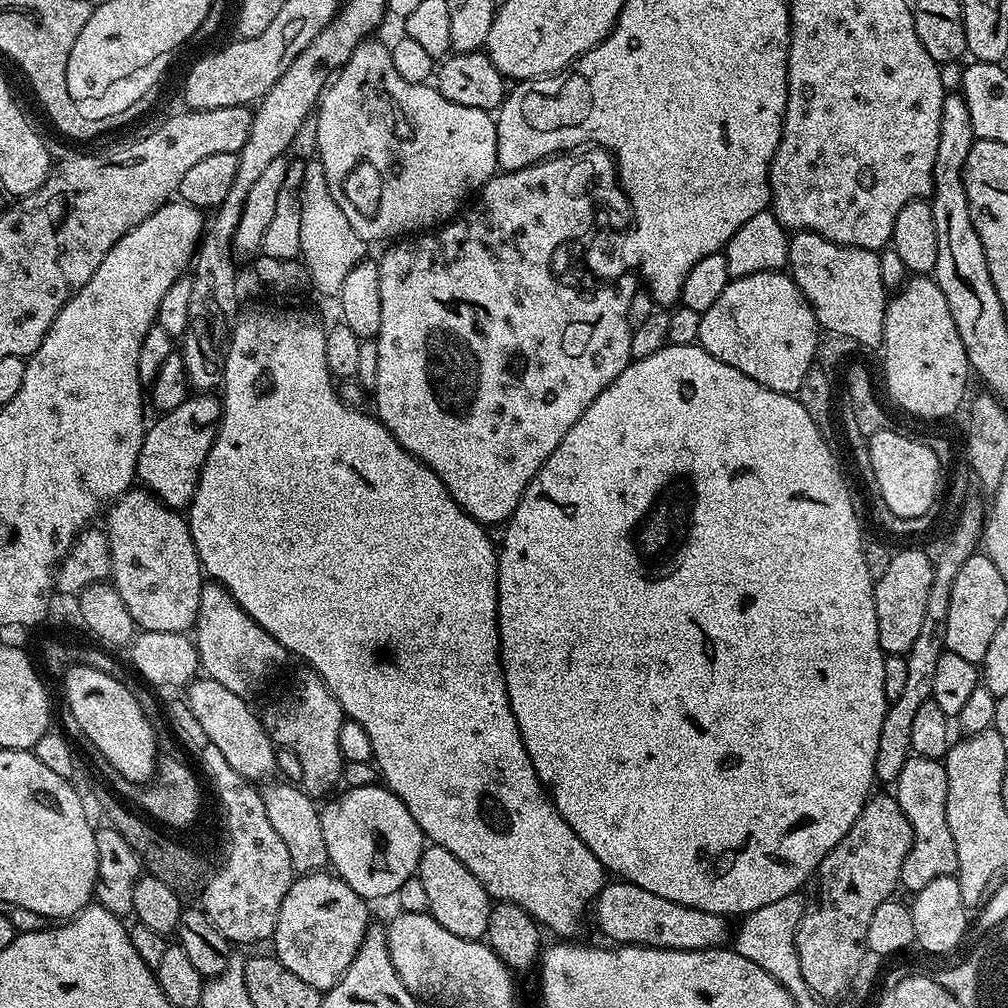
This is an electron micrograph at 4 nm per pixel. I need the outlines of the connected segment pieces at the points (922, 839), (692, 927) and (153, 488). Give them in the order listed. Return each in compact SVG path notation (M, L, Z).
M915 754L909 755L908 760L902 766L902 774L898 774L894 785L894 795L898 806L902 806L902 814L908 816L912 824L912 845L902 862L900 871L900 888L908 888L915 894L922 890L922 886L934 882L934 878L943 876L955 876L958 870L958 850L954 850L954 834L950 834L950 826L946 822L946 770L943 759L935 760Z
M617 879L615 883L605 883L590 908L591 915L592 912L596 915L597 930L609 936L613 945L637 944L643 948L706 950L723 948L729 943L729 921L725 917L687 908L678 902L670 902L670 898L658 898L658 894L650 894L650 890L642 890L642 886L630 884L627 880Z
M192 394L186 402L182 402L182 406L178 406L174 410L157 415L156 421L147 425L144 441L142 442L142 450L138 454L138 462L136 463L136 480L139 481L147 491L151 492L157 500L162 501L167 508L177 510L187 509L192 503L196 487L198 486L198 478L202 466L206 462L206 454L210 454L210 450L216 441L216 429L220 422L220 414L222 404L219 399L215 400L212 394Z

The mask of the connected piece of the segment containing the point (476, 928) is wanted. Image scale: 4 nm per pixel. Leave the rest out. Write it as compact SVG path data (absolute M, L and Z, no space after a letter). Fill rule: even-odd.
M429 843L421 854L418 875L422 886L426 889L426 898L428 899L428 912L439 924L446 926L450 934L458 934L458 938L467 940L481 939L488 931L490 922L490 910L493 901L488 895L488 891L442 846Z

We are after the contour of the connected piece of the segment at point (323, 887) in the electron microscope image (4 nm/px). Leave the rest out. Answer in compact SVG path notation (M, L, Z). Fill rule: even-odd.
M328 870L306 872L293 879L290 890L286 890L286 898L282 898L282 910L278 910L276 935L274 937L274 955L276 959L290 970L290 974L298 974L302 982L310 982L310 986L327 990L336 985L346 974L346 970L354 962L354 954L362 946L362 938L368 932L369 901L360 897L351 887L336 874Z

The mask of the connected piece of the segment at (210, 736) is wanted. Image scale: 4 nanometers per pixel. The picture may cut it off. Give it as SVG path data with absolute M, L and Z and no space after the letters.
M197 678L187 685L186 699L190 710L194 710L194 718L198 718L202 730L206 730L208 743L222 750L226 762L230 762L230 766L234 766L242 778L264 782L277 775L276 748L268 737L263 719L257 713L256 716L252 713L245 697L226 690L221 683L209 678Z

